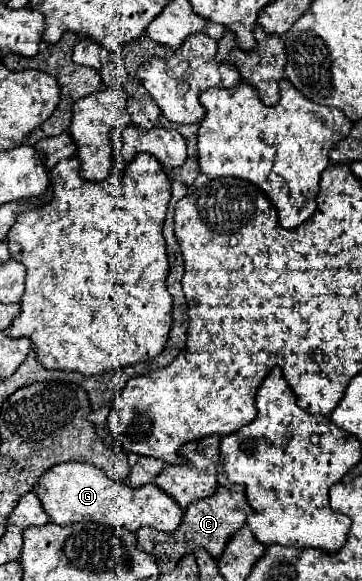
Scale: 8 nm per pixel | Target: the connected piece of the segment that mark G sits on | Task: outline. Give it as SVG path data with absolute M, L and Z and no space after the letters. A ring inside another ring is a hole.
M61 463L47 471L37 487L35 495L41 499L51 521L59 525L77 523L77 521L97 521L115 527L123 527L129 531L137 531L147 525L157 531L171 533L179 527L183 519L183 509L175 499L171 499L157 485L147 483L143 487L129 487L125 483L117 483L109 479L101 469L91 467L89 463Z

